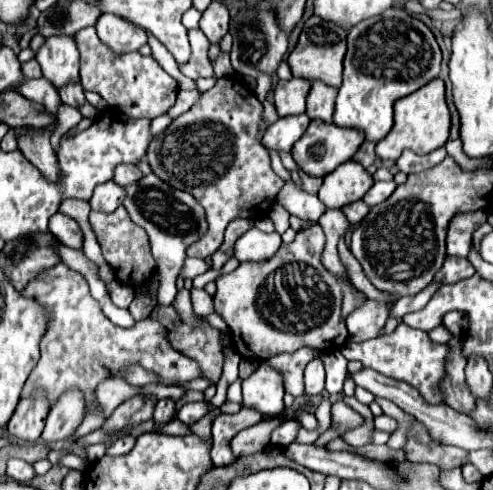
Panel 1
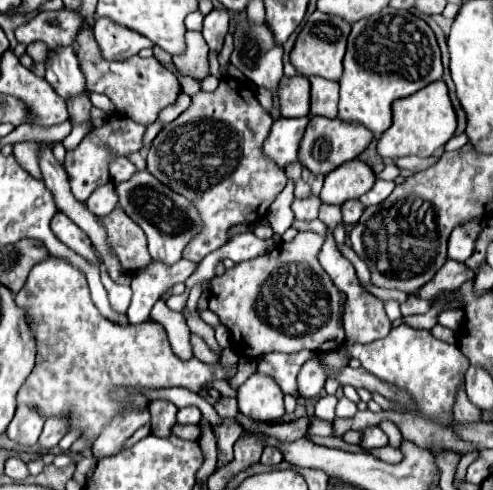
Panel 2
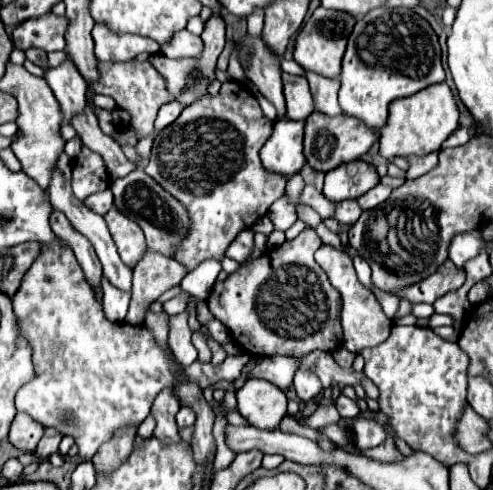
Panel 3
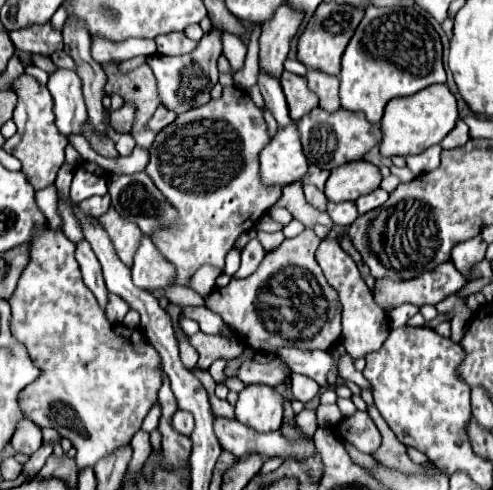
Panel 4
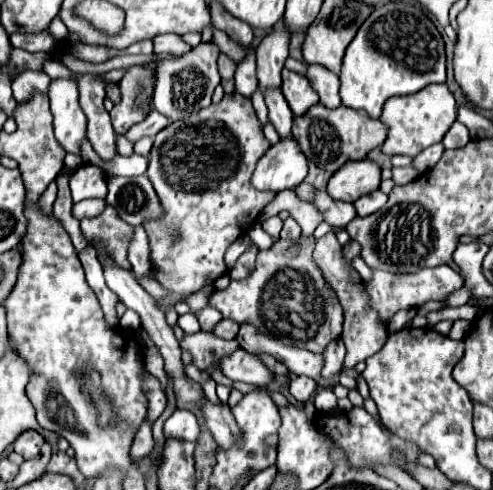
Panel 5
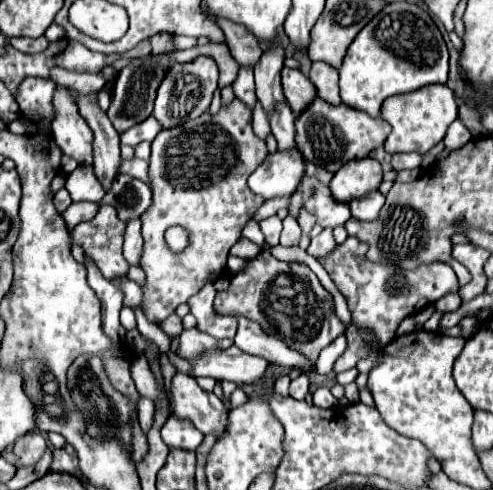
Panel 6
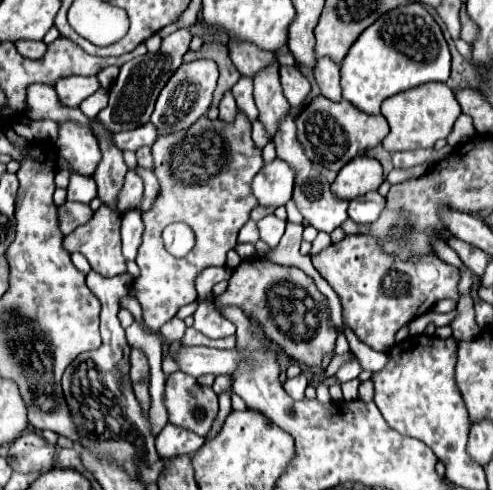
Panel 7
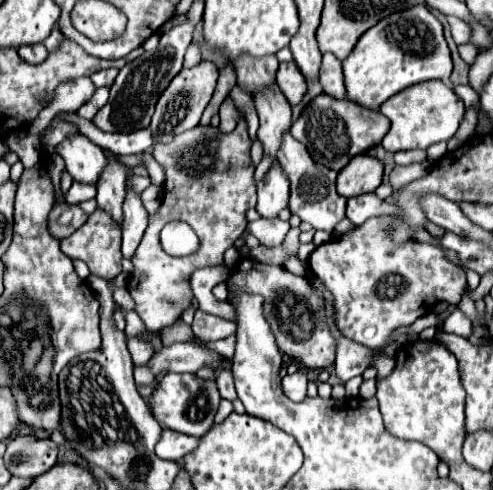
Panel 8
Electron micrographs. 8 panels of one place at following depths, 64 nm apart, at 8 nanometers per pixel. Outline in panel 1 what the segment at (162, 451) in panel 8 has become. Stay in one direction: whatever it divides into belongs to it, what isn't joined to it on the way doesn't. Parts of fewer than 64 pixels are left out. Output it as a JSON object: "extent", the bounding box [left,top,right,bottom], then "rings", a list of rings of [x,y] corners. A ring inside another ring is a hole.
{"extent":[178,402,208,424],"rings":[[[190,402],[190,404],[184,404],[184,406],[182,406],[182,410],[178,412],[178,418],[180,418],[184,424],[194,424],[194,422],[200,420],[206,412],[208,412],[207,402]]]}

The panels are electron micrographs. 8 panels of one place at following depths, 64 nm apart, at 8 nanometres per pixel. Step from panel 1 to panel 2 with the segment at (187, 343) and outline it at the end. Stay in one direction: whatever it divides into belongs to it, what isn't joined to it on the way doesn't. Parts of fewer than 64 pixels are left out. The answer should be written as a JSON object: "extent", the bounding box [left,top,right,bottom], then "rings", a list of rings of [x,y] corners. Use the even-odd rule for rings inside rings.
{"extent":[190,334,220,364],"rings":[[[190,334],[190,344],[192,344],[192,352],[194,352],[194,356],[196,356],[198,360],[202,360],[204,364],[218,364],[218,362],[220,362],[220,358],[208,348],[208,344],[204,342],[202,336],[198,336],[198,334]]]}

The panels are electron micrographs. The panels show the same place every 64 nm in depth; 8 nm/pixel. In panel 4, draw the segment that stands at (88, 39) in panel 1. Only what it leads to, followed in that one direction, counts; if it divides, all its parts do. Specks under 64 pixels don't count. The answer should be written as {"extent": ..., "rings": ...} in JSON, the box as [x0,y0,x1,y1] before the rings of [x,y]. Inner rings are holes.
{"extent":[102,64,160,148],"rings":[[[104,64],[102,68],[106,72],[104,92],[108,96],[118,94],[124,98],[124,102],[136,108],[136,118],[130,134],[134,136],[138,146],[150,148],[156,132],[148,128],[148,120],[154,116],[156,108],[160,106],[158,86],[152,70],[148,68],[148,64],[142,64],[126,74],[122,74],[116,64]]]}

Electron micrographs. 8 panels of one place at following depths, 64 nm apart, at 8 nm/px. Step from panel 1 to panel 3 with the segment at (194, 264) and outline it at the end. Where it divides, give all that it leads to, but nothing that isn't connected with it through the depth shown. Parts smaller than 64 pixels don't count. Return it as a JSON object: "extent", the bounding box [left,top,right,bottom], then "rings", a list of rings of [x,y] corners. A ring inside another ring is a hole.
{"extent":[126,250,188,326],"rings":[[[148,250],[146,256],[134,268],[132,300],[130,300],[126,322],[132,326],[142,324],[146,316],[144,312],[150,308],[150,304],[156,302],[160,294],[180,284],[186,274],[188,268],[182,262],[168,260],[166,256]]]}

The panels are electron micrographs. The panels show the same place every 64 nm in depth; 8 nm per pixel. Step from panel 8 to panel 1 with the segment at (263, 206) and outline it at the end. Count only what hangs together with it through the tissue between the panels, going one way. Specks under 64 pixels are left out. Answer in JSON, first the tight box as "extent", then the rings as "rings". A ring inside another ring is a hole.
{"extent":[262,114,310,152],"rings":[[[296,114],[296,116],[284,116],[278,118],[272,126],[268,126],[262,142],[266,148],[272,148],[276,152],[286,150],[290,152],[294,142],[304,134],[304,130],[308,128],[310,118],[306,114]]]}

